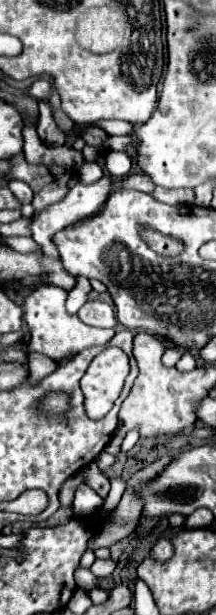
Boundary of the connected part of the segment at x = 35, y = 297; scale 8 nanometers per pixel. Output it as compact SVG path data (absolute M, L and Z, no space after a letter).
M38 285L24 297L24 321L28 323L30 331L30 351L38 351L48 355L54 361L60 361L70 351L80 351L90 345L106 345L114 337L114 329L98 329L82 323L76 315L68 315L66 303L68 291L56 285Z

